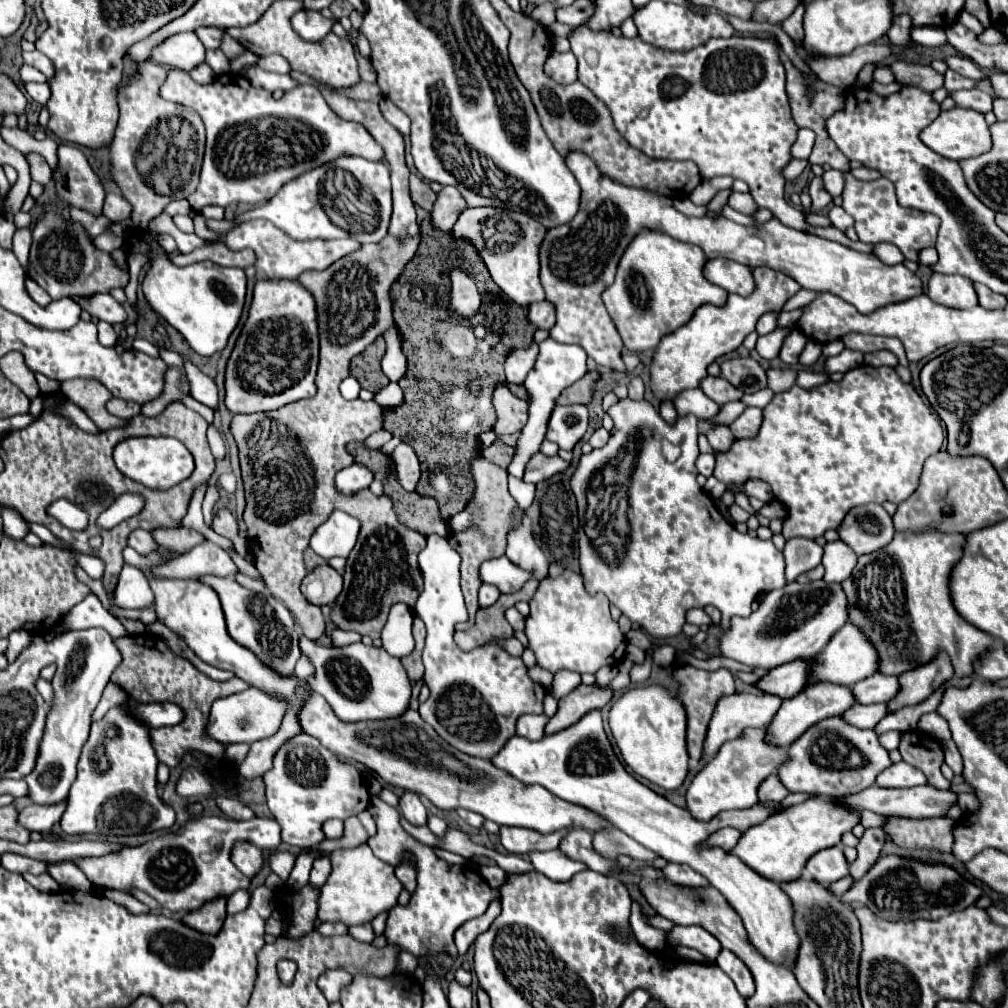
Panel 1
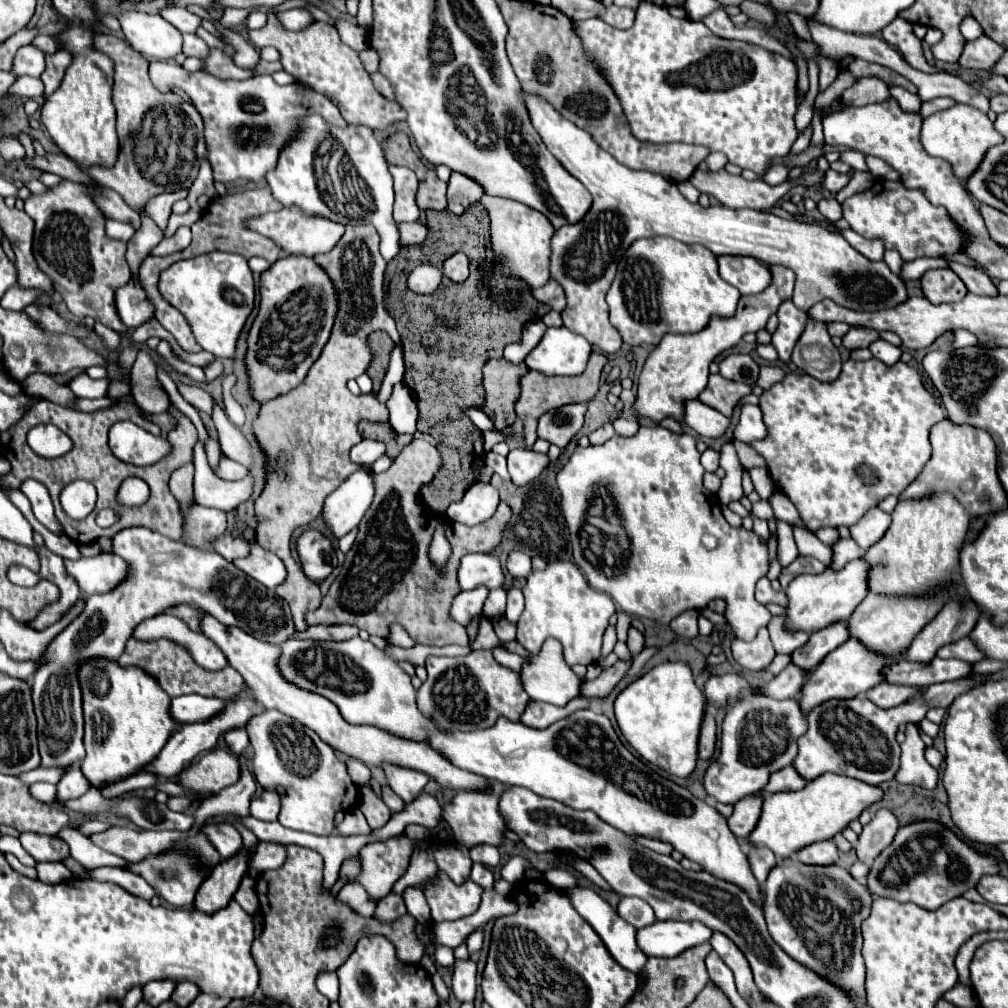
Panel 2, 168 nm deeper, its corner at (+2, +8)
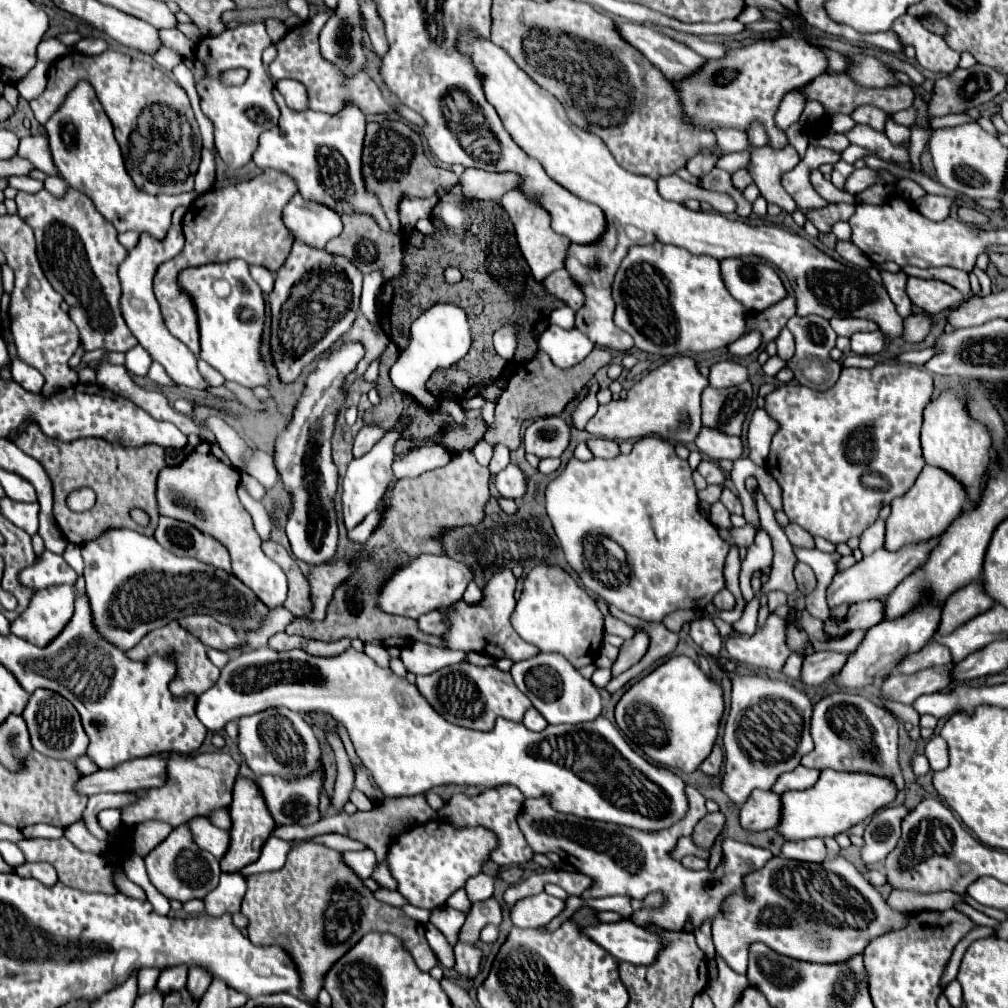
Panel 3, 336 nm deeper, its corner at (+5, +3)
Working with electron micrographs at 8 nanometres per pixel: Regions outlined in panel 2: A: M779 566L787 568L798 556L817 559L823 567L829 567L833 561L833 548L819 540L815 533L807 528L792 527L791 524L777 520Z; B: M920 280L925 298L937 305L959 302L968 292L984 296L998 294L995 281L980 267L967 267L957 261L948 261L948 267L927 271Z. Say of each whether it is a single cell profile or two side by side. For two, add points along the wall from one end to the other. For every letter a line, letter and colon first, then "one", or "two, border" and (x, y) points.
A: two, border (793, 527), (791, 529), (792, 535), (800, 555)
B: two, border (947, 267), (960, 279), (968, 291)

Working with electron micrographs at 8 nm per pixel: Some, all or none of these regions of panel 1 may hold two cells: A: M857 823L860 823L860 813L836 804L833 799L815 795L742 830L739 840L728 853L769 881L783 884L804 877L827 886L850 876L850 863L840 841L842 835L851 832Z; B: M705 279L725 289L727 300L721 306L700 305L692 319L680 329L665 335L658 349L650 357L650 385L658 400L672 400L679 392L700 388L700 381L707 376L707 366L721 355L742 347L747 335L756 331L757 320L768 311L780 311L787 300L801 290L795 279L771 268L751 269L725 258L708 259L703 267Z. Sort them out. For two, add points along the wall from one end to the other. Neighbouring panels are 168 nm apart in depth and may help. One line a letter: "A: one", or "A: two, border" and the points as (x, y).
A: two, border (839, 844), (834, 844), (815, 852), (806, 861), (802, 872), (803, 876)
B: two, border (752, 269), (751, 273), (755, 282), (755, 288), (747, 295), (734, 292), (728, 294)

